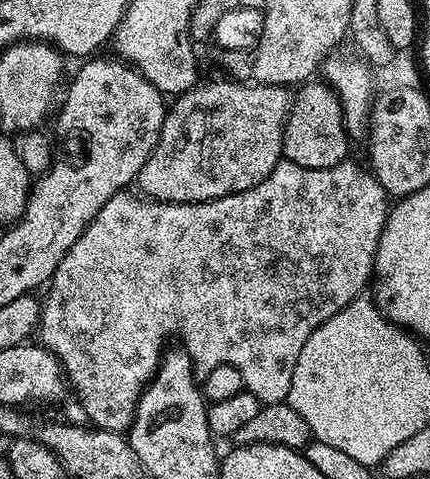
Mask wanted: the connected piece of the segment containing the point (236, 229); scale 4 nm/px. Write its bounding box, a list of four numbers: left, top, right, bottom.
[39,158,390,433]

